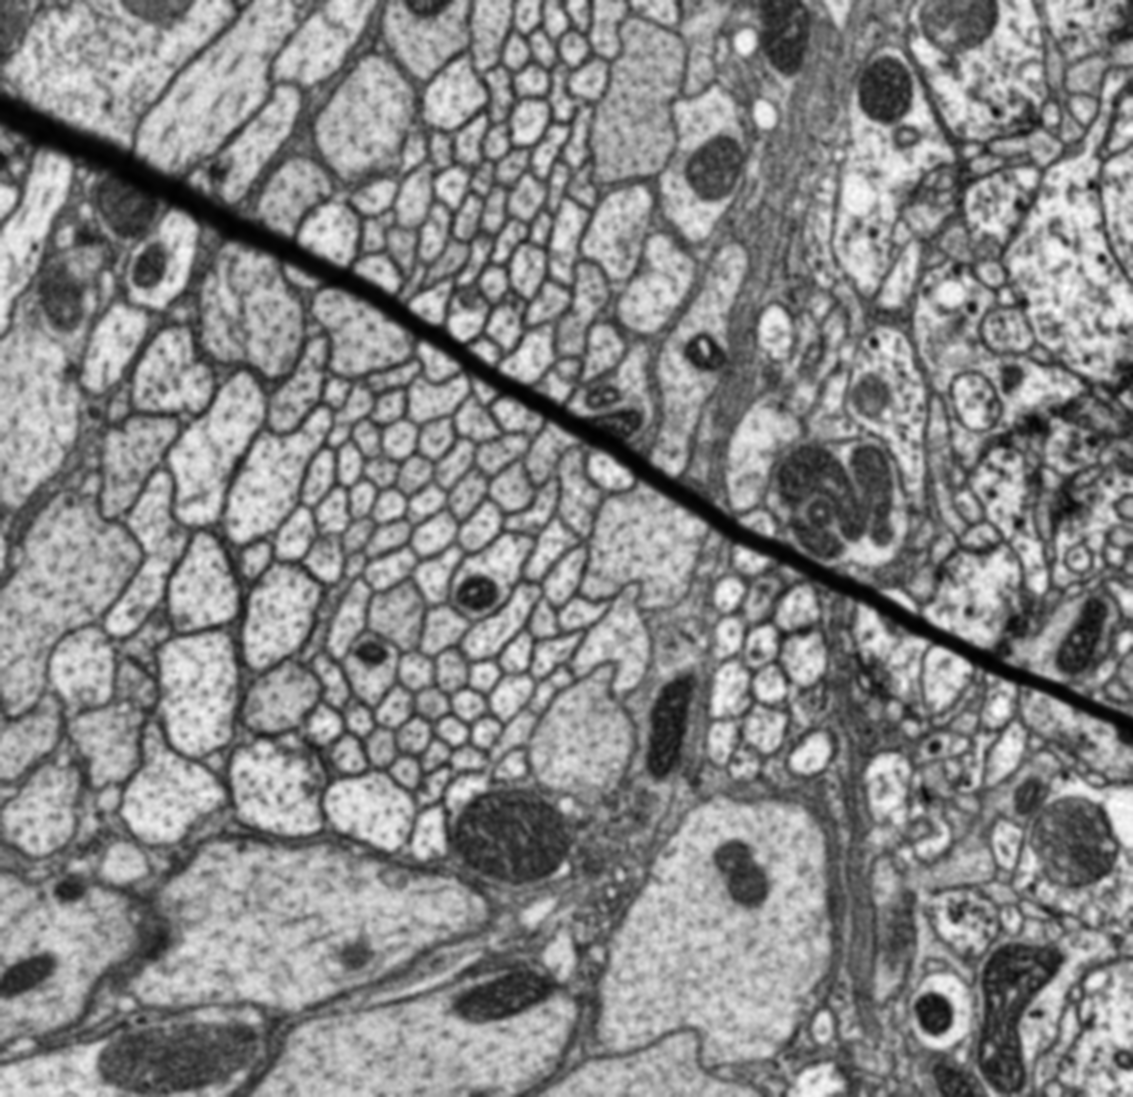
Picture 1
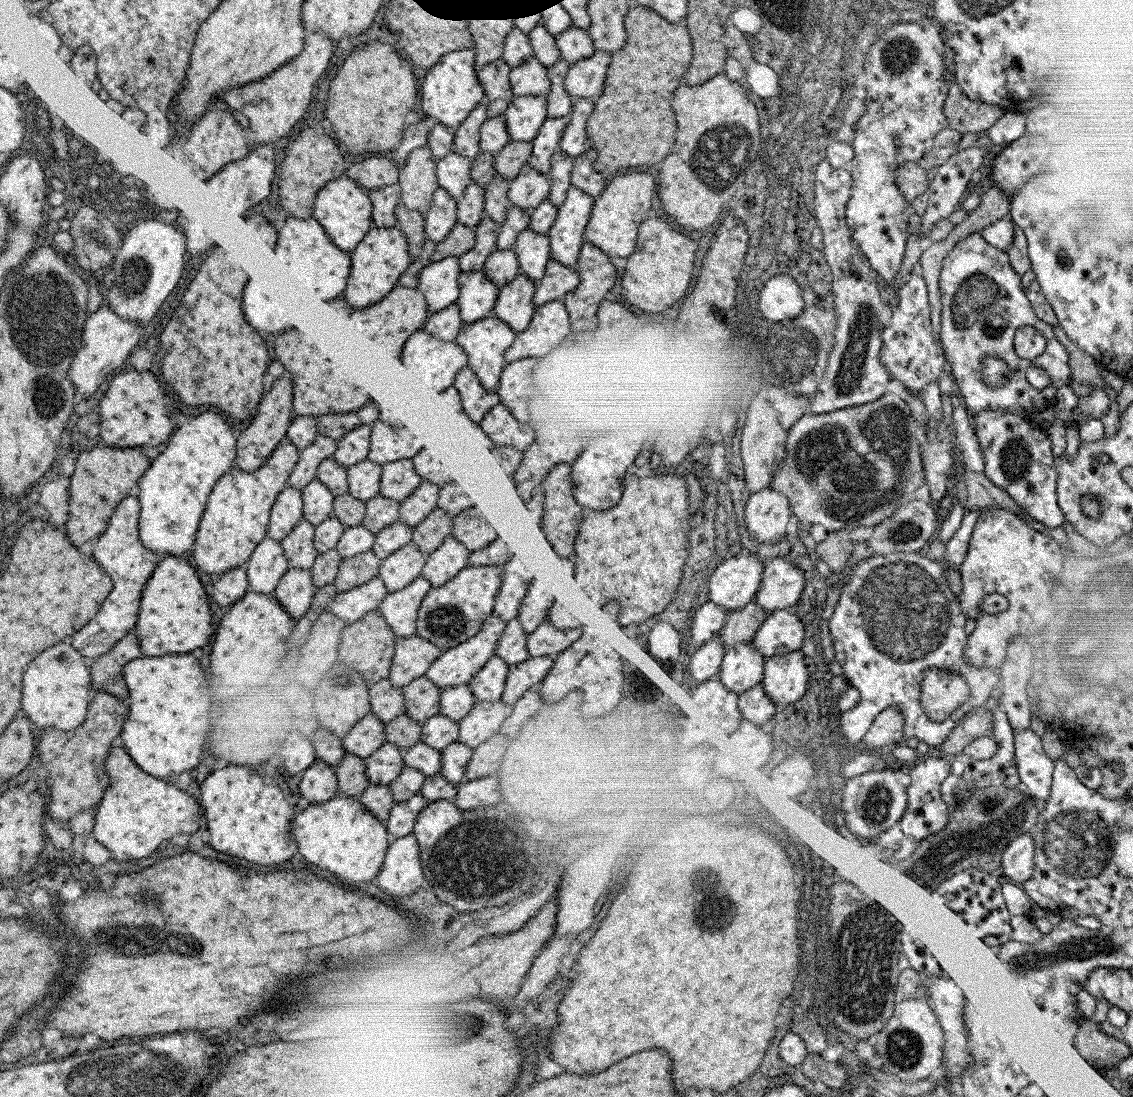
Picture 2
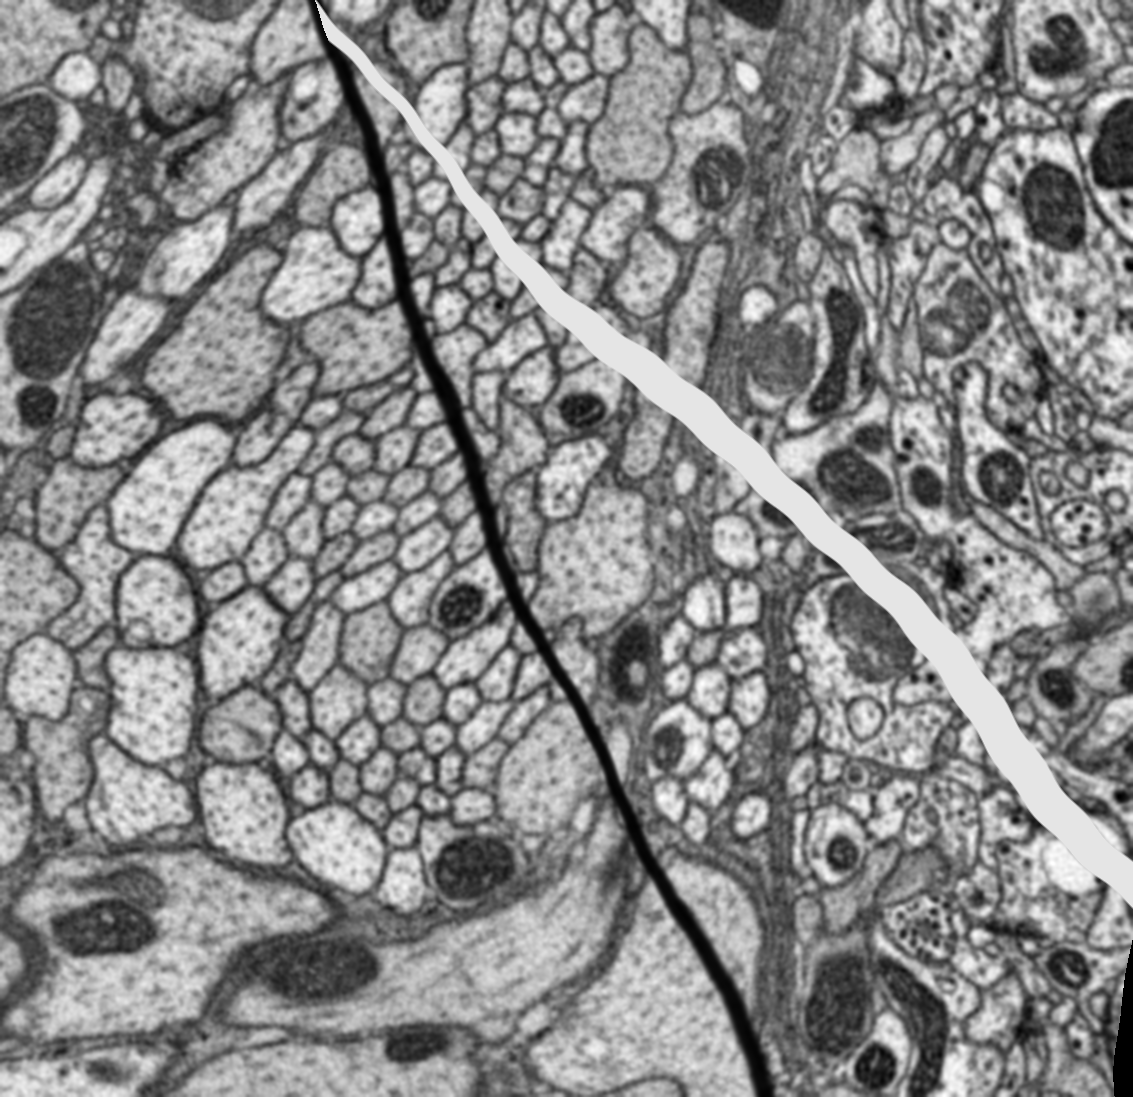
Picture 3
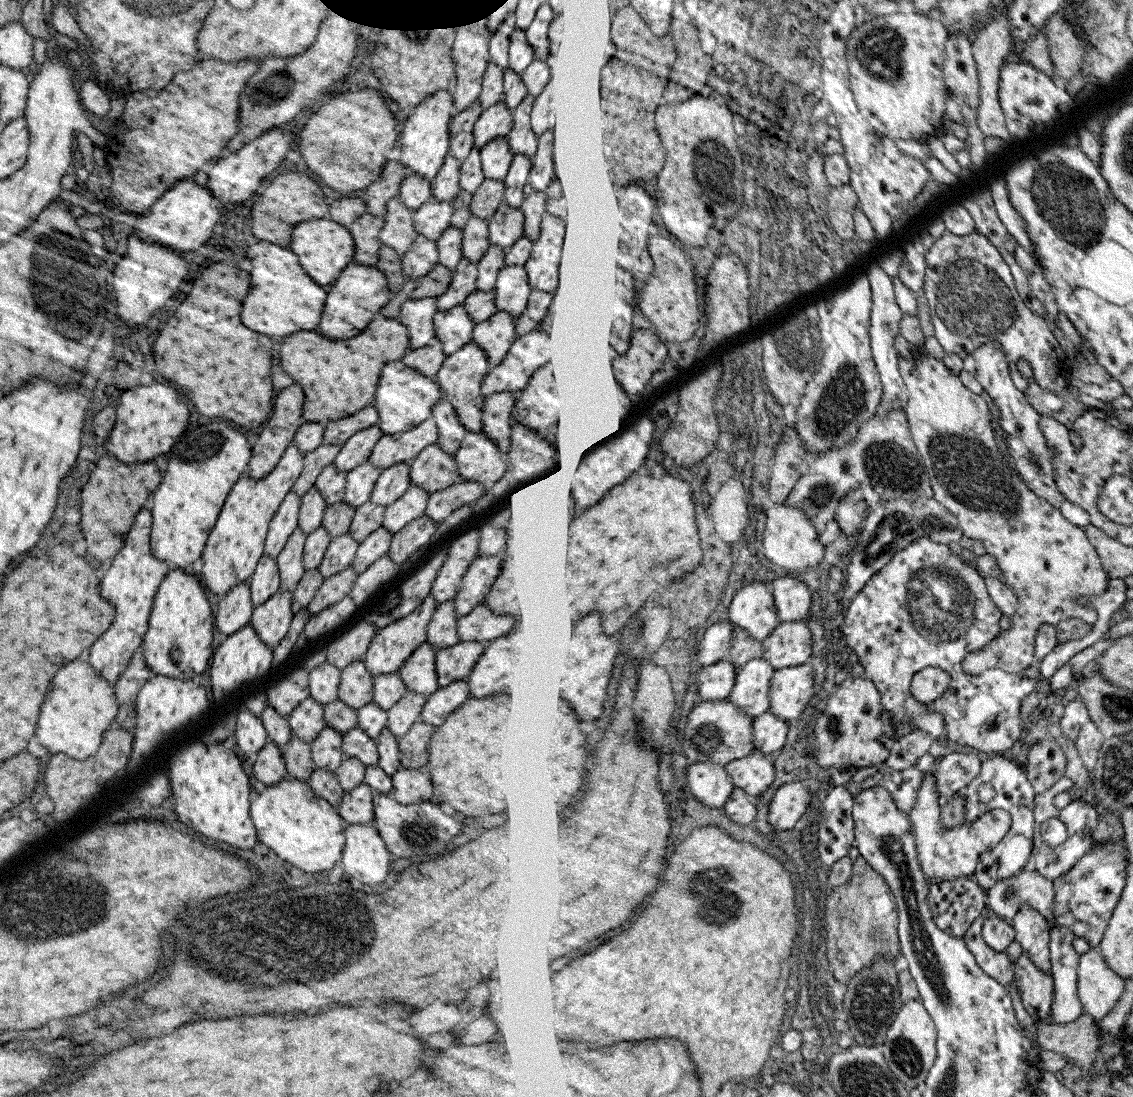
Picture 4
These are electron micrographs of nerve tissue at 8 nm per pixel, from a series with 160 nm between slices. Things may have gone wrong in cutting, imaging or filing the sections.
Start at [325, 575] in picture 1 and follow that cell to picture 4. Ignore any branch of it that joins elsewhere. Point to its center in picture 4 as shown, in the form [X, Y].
[273, 621]

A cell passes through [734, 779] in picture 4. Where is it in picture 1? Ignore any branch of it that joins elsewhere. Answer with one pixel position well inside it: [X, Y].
[764, 728]

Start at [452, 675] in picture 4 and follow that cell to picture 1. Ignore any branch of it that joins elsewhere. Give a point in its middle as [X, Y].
[547, 654]

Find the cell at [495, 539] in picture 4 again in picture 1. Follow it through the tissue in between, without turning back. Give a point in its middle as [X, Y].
[578, 502]

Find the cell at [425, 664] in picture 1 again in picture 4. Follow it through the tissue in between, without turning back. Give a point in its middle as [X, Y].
[323, 684]

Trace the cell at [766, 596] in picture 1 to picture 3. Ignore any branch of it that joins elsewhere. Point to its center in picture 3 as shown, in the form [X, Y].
[704, 647]

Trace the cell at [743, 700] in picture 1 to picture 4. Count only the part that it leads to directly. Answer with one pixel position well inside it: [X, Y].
[717, 733]

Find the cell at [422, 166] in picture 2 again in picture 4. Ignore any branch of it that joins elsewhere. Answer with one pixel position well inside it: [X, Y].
[398, 233]

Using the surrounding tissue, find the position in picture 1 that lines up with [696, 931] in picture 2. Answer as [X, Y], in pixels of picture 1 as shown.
[709, 915]

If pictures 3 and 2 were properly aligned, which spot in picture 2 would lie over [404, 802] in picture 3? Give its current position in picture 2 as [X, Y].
[396, 802]

